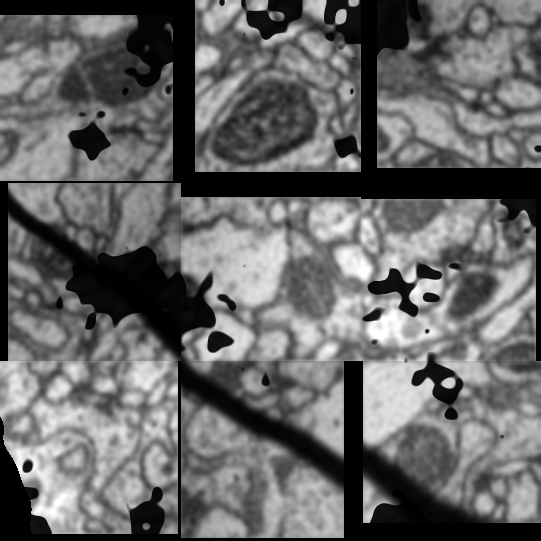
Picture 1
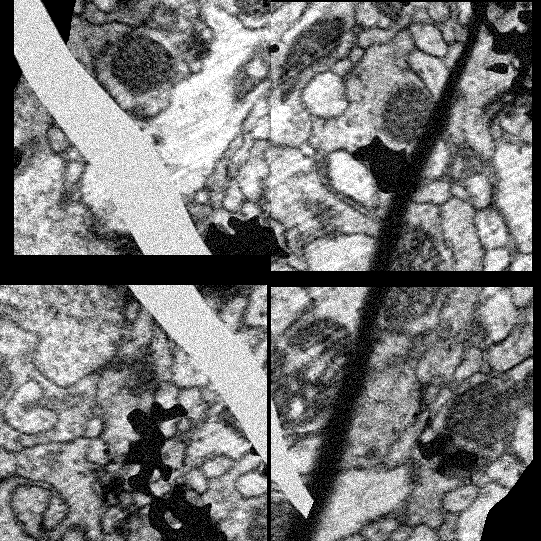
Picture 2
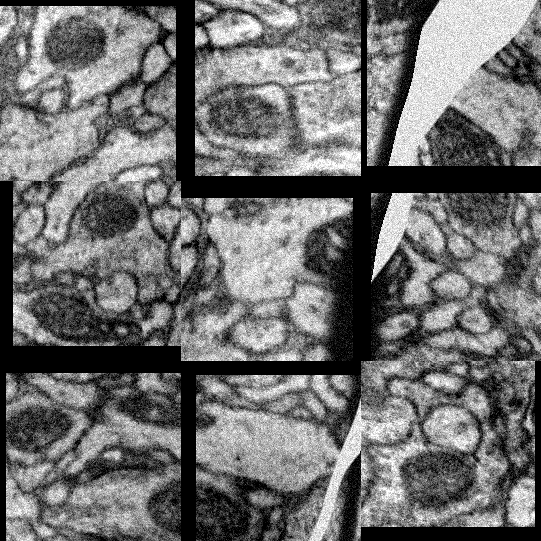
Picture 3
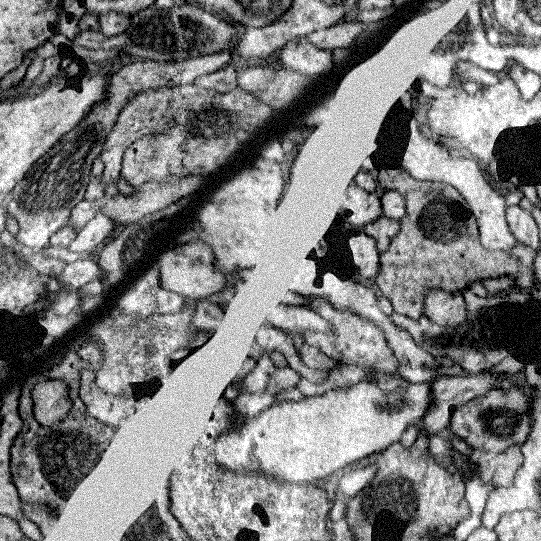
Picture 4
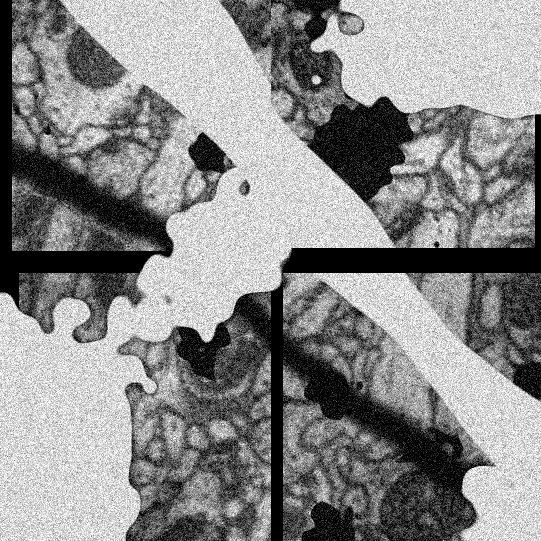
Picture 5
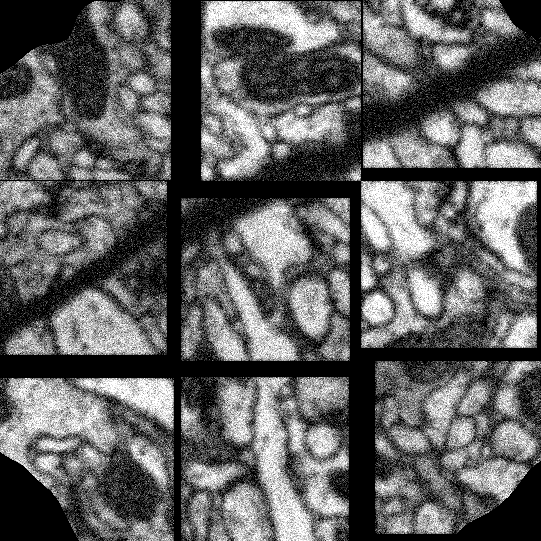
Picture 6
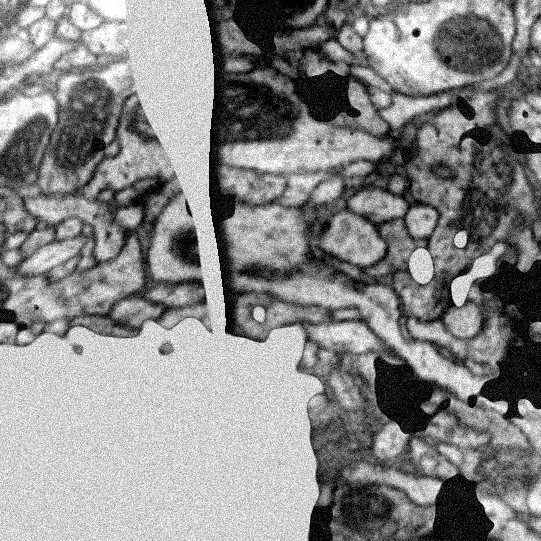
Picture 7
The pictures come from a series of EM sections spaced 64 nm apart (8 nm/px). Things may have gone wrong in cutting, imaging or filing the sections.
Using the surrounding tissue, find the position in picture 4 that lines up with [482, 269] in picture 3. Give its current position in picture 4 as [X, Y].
[50, 258]

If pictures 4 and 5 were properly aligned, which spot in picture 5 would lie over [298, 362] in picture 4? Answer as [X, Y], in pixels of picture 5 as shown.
[347, 338]

